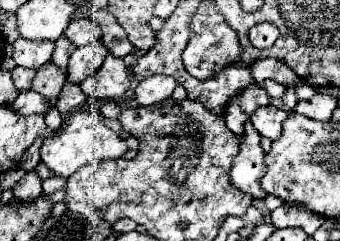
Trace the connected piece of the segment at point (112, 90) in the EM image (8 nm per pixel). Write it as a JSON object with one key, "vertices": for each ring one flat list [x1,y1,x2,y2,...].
{"vertices":[[108,55,102,67,82,83,84,93,100,101,118,101,128,87,130,71,126,63,114,55]]}

